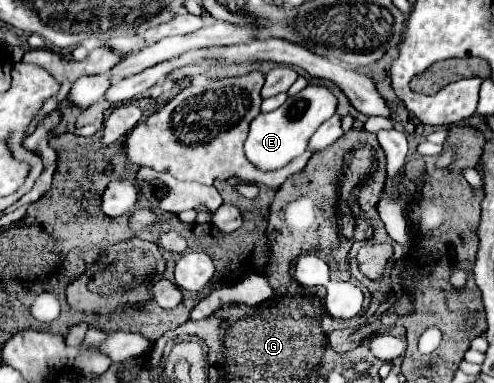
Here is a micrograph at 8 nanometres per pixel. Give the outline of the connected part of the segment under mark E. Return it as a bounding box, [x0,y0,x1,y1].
[244,83,336,171]

